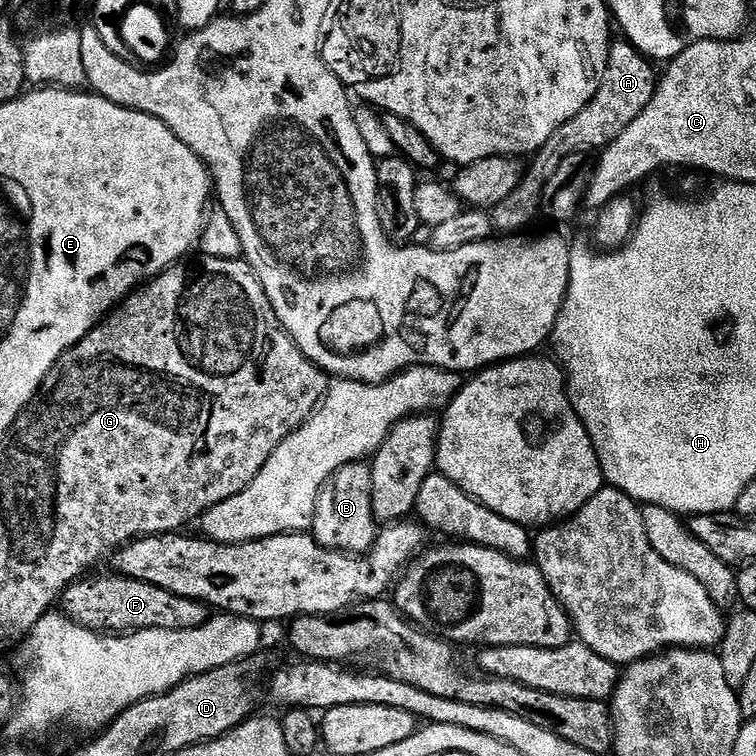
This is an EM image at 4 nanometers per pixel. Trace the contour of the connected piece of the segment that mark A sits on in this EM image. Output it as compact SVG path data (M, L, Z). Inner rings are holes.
M627 42L613 43L608 50L606 74L598 86L598 94L594 94L594 98L590 98L590 102L586 102L586 106L582 106L582 110L578 110L578 114L574 114L570 122L550 134L550 142L546 142L546 146L539 148L531 157L532 165L527 165L518 190L514 190L514 194L510 194L506 202L491 209L492 227L497 233L523 233L527 229L524 227L537 218L543 188L558 170L562 160L568 155L599 153L610 146L610 142L614 142L614 138L618 138L618 134L622 134L622 130L626 130L626 126L630 126L630 122L634 122L634 118L638 118L642 110L646 110L646 106L654 98L658 83L658 72L652 68L655 68L653 61L640 53L634 45Z

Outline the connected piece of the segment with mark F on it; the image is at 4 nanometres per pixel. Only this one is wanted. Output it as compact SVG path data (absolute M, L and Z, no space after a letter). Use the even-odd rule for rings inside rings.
M115 574L107 575L96 576L93 580L81 578L69 584L58 601L63 615L92 632L108 634L127 634L142 630L194 630L210 618L208 605L200 600L182 598L150 582Z

